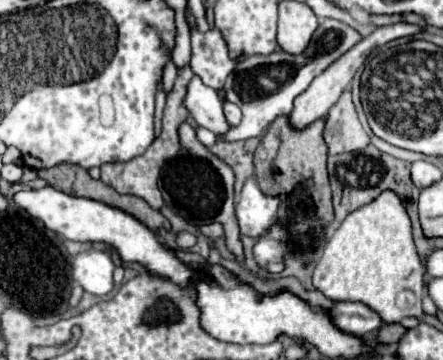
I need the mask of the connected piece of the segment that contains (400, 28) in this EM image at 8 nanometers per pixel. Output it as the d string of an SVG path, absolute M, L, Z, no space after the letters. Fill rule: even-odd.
M400 21L400 23L394 23L394 25L378 27L374 33L370 33L368 37L364 37L362 41L358 41L350 51L346 51L340 59L336 59L324 73L320 73L320 75L310 83L310 87L308 87L302 95L296 97L294 109L292 109L292 113L288 115L290 125L296 127L296 129L302 129L302 127L310 125L312 121L324 117L324 115L330 111L330 107L338 101L338 97L342 95L342 89L352 81L352 77L354 77L354 73L358 71L358 67L366 61L366 57L368 57L376 47L380 47L380 45L384 45L384 43L388 43L388 41L400 39L400 37L412 37L412 35L416 35L416 33L420 33L420 31L422 31L422 25Z

